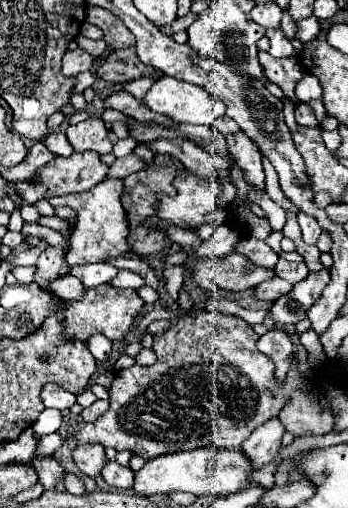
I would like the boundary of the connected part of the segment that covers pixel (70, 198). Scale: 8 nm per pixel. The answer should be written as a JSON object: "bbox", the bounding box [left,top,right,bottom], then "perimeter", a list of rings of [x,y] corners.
{"bbox":[48,179,130,267],"perimeter":[[[104,179],[102,183],[98,183],[98,187],[92,187],[90,191],[82,195],[62,195],[62,197],[48,199],[52,207],[66,205],[74,209],[78,215],[78,223],[74,223],[74,231],[70,235],[70,251],[66,255],[68,267],[86,265],[86,263],[104,263],[108,259],[122,257],[124,253],[130,251],[128,241],[126,241],[128,221],[120,205],[120,191],[122,191],[122,181]]]}

